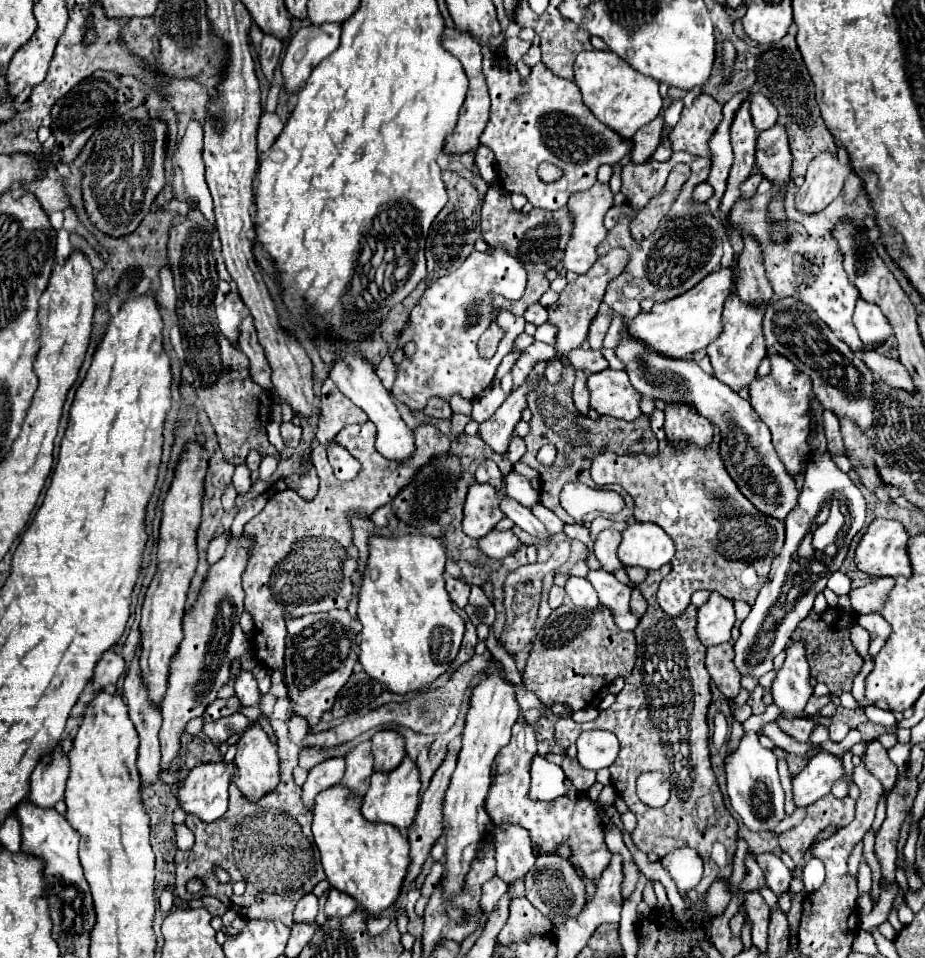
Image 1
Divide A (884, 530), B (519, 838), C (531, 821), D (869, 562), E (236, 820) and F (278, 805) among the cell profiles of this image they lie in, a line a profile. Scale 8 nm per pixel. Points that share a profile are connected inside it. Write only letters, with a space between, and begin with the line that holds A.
A D
B
C
E F

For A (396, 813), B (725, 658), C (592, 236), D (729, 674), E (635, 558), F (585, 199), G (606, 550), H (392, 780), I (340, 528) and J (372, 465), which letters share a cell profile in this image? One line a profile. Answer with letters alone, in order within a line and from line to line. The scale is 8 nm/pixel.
A H
B D
C F
E
G
I J

